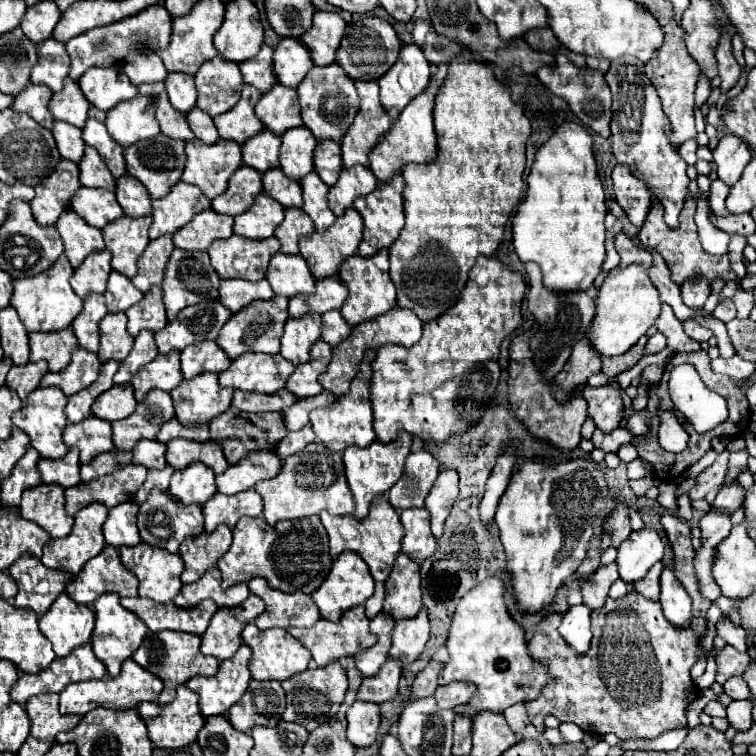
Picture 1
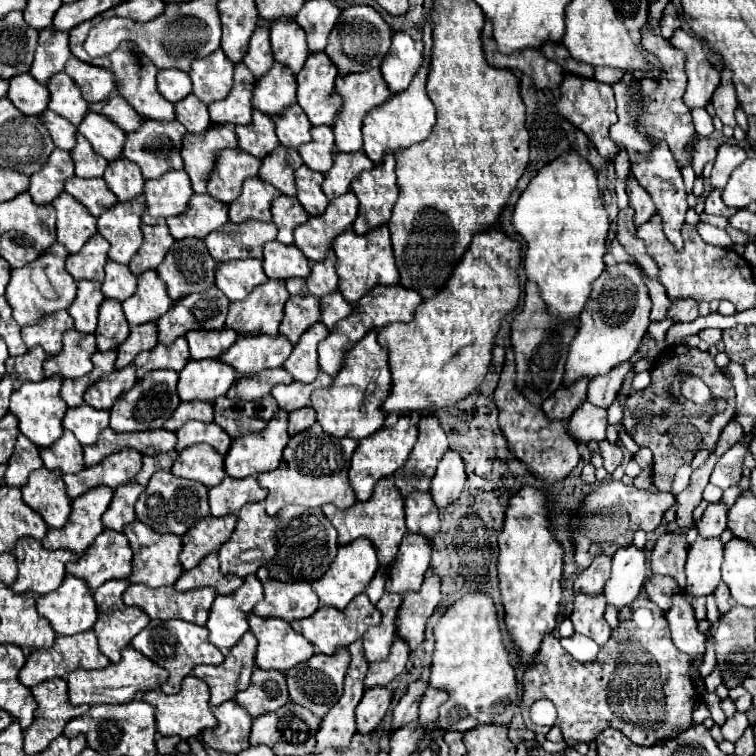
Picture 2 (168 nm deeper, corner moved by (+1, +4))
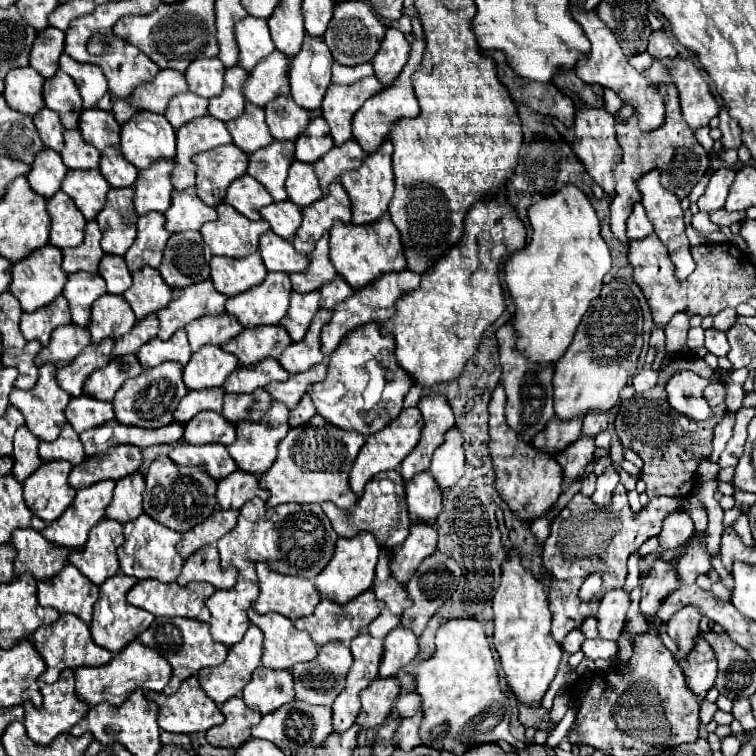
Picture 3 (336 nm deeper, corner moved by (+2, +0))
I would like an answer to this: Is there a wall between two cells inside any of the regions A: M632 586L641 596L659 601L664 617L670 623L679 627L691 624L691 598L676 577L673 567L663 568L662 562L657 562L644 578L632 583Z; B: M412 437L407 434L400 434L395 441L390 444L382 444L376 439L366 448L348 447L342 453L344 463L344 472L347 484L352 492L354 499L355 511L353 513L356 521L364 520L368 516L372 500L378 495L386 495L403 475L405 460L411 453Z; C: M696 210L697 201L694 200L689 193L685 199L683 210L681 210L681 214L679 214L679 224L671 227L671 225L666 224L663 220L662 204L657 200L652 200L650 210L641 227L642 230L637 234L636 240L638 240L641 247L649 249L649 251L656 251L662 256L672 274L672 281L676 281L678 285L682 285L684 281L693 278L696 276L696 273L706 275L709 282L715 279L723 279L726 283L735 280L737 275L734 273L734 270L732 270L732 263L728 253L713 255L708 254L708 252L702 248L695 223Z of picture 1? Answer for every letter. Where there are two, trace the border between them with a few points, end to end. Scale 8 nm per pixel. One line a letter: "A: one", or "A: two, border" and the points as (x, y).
A: two, border (663, 568), (659, 575), (659, 600)
B: one
C: one

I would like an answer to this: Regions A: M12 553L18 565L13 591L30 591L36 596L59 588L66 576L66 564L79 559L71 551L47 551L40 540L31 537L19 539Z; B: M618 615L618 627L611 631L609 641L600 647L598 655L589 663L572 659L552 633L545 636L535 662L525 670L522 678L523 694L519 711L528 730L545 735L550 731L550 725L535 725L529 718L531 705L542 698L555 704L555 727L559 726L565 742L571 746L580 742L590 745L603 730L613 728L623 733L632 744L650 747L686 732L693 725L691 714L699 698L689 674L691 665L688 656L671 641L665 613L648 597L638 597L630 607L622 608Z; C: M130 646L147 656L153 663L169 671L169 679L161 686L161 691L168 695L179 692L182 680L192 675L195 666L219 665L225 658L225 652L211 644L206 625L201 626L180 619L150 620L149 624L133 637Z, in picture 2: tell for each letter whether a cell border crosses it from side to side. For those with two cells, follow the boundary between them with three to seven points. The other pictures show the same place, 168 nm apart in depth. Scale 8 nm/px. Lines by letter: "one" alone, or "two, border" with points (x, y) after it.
A: one
B: one
C: one

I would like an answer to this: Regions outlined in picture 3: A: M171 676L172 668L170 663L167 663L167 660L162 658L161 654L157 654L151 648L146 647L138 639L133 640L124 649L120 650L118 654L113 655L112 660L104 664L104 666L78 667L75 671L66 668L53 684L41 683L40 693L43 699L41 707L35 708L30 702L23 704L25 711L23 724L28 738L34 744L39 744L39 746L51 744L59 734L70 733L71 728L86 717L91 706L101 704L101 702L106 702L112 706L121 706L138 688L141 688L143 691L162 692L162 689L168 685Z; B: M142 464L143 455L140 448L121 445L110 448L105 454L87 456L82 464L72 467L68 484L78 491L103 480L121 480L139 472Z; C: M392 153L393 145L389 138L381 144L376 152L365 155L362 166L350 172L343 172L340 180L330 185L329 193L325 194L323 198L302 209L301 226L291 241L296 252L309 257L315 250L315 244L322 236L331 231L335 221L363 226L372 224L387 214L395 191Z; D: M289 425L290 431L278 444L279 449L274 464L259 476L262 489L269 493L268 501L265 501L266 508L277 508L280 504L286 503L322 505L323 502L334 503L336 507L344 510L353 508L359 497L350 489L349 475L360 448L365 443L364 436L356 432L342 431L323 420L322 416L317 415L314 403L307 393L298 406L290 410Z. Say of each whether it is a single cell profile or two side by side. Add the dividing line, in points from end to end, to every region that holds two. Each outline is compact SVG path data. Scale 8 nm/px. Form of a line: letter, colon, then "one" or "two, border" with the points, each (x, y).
A: two, border (75, 671), (75, 695), (91, 705)
B: one
C: two, border (339, 180), (350, 200), (351, 222)
D: two, border (316, 415), (305, 423), (291, 428)

